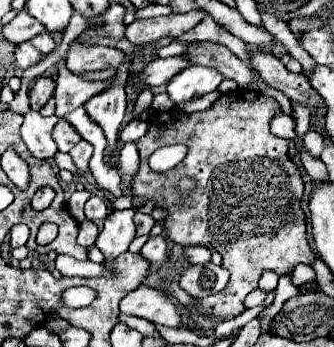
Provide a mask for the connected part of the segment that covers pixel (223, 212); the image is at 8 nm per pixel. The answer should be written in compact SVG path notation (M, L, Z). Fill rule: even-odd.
M235 89L231 93L221 95L213 103L213 107L209 107L207 111L193 113L189 117L179 117L179 115L175 117L175 113L169 113L169 111L167 113L155 113L149 119L151 127L149 127L147 135L137 141L141 165L139 165L139 173L135 175L135 179L131 183L131 191L135 195L133 205L145 205L153 199L155 209L163 207L167 211L167 217L161 221L161 225L163 225L163 229L171 241L185 245L185 247L203 245L207 249L219 251L223 255L223 267L227 271L231 271L231 277L229 277L225 291L221 291L215 297L201 299L193 307L183 305L183 311L187 313L187 317L201 329L213 329L219 323L241 315L245 311L243 301L253 289L257 289L257 281L259 281L263 269L271 269L277 275L283 275L283 273L293 271L293 267L297 263L309 265L315 259L313 251L307 245L305 215L301 211L303 181L301 181L297 165L287 155L289 141L279 139L279 137L271 135L271 131L269 131L271 117L279 109L279 103L271 97L259 95L259 93L249 91L249 89ZM175 143L187 145L185 159L177 167L173 167L165 173L151 171L147 165L149 155L159 147L175 145ZM183 175L197 179L197 189L183 205L179 205L177 199L173 197L171 189L173 189L173 183Z

